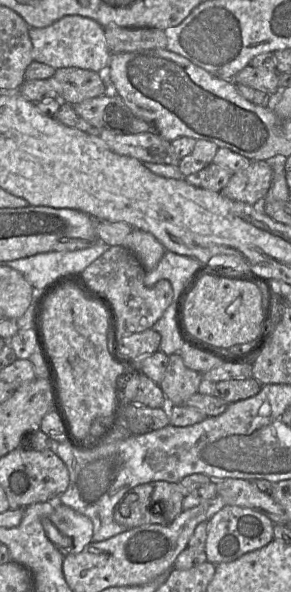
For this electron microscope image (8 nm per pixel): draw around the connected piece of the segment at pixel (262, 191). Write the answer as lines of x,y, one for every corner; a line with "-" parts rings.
251,162
245,169
234,173
220,193
231,200
245,202
250,205
259,205
271,187
272,178
272,162

